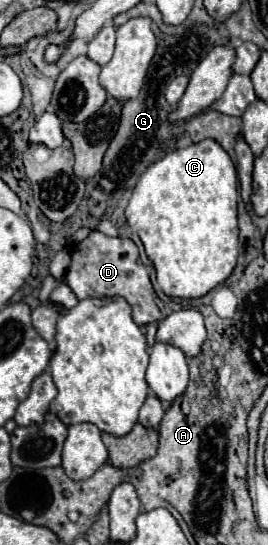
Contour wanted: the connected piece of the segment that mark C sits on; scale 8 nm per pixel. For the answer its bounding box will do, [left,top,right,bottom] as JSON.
[125,139,237,299]

